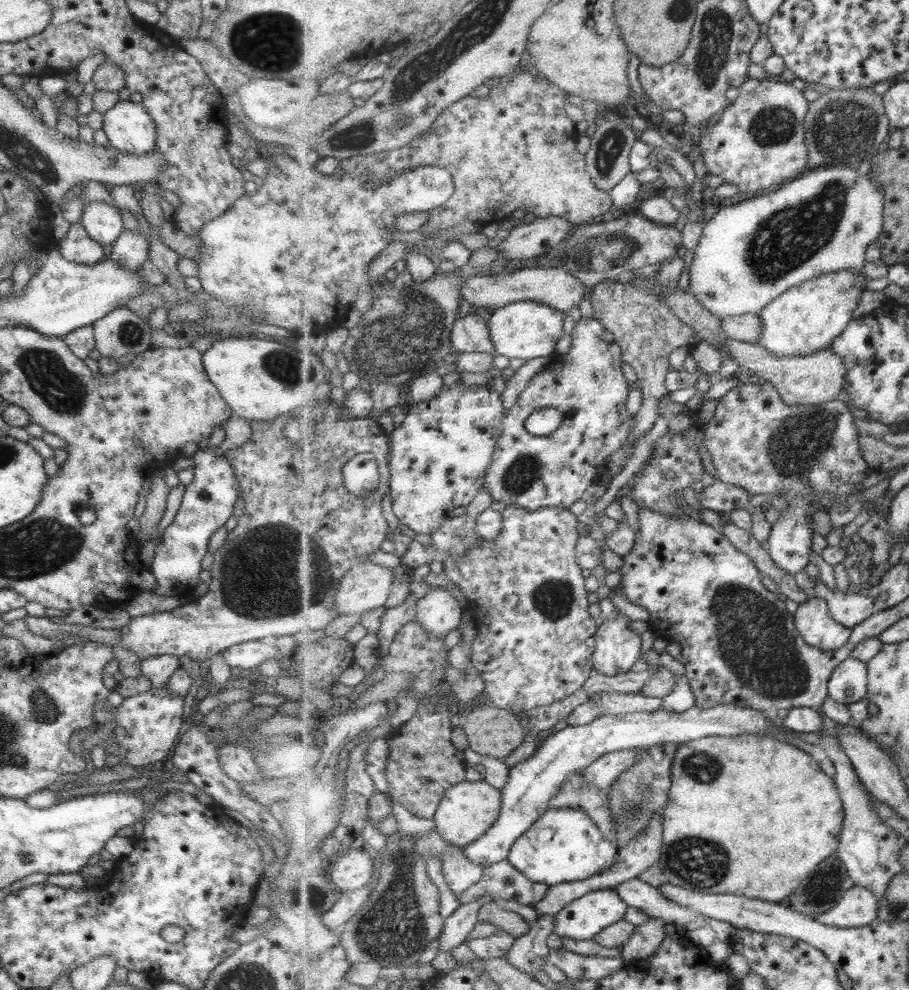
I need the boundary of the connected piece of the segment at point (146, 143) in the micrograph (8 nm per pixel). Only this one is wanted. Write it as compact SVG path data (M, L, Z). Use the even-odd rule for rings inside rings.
M138 99L117 101L102 114L109 146L122 153L143 155L154 150L155 127Z

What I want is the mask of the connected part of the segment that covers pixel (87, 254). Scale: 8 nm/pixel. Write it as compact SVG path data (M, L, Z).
M79 221L70 224L65 237L57 240L56 246L65 260L77 264L95 264L105 258L108 250L91 240Z

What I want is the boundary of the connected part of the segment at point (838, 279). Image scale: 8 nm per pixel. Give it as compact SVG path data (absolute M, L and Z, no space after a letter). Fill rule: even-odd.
M839 271L791 287L760 312L763 332L759 343L782 357L809 356L831 347L852 321L851 314L859 308L868 279L851 271Z

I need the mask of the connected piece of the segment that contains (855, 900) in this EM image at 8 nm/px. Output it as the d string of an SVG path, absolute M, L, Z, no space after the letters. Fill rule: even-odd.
M856 885L850 891L847 891L838 903L833 903L831 910L813 917L815 920L819 920L819 922L825 925L841 928L857 928L872 924L878 919L879 904L880 900L869 888Z

